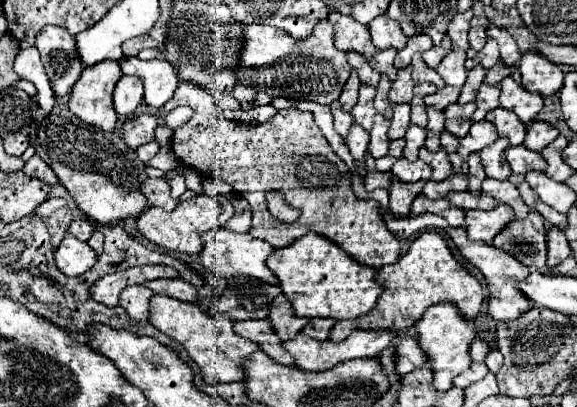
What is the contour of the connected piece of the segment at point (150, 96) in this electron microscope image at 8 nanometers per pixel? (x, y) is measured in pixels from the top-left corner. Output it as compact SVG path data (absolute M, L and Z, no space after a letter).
M137 57L121 58L123 74L135 74L143 78L145 84L145 102L153 108L161 108L179 86L177 70L167 60L142 61Z

